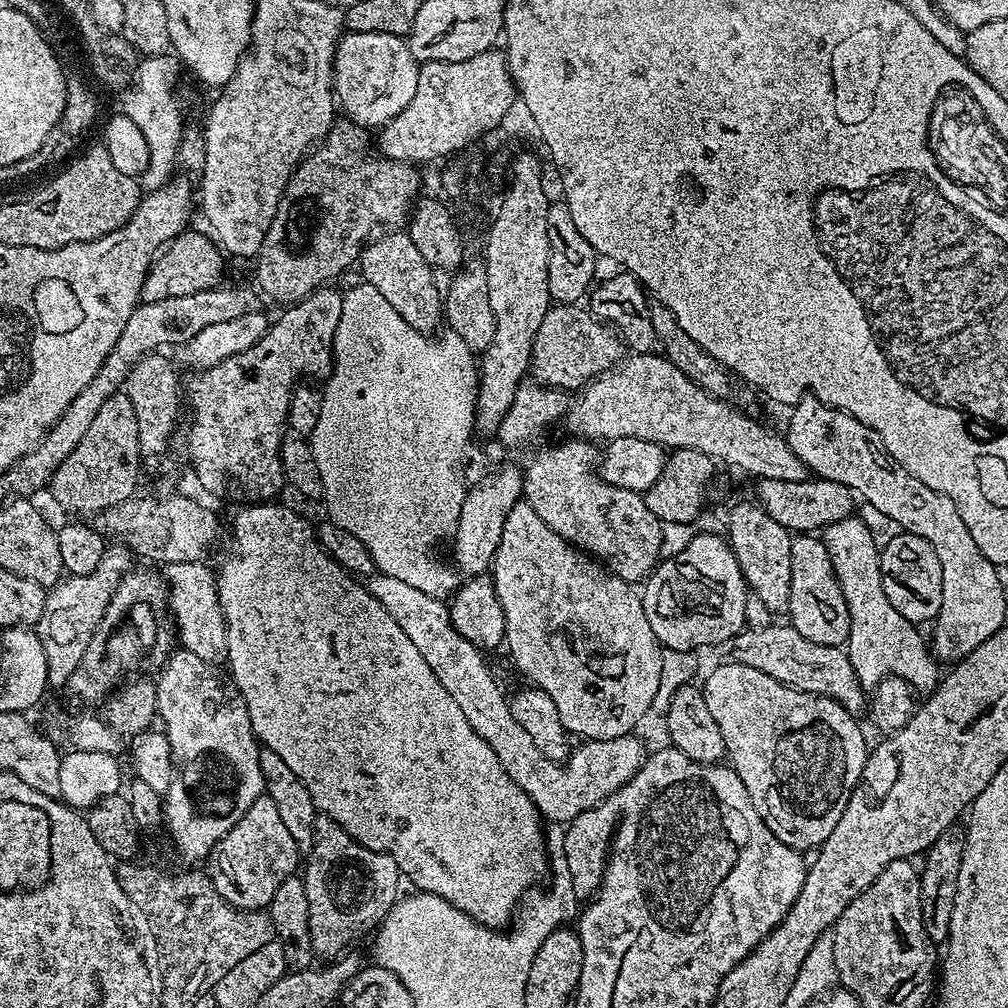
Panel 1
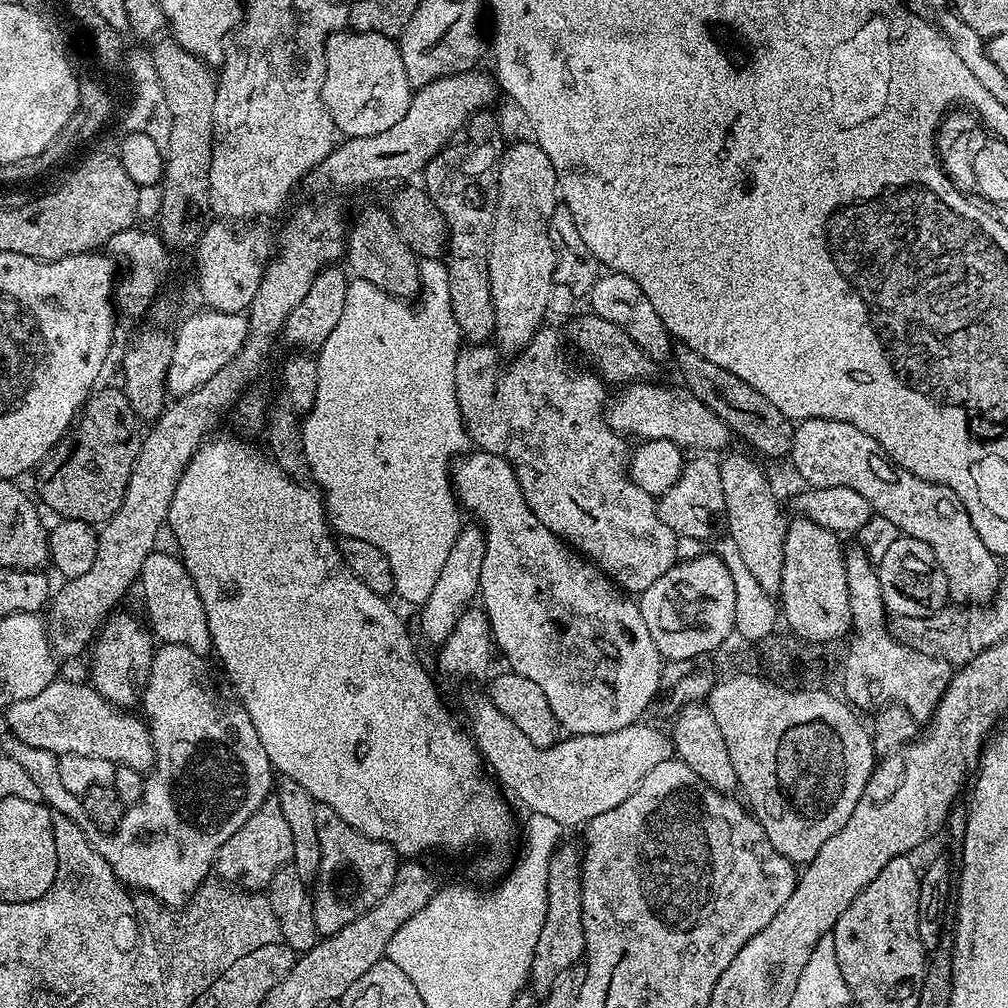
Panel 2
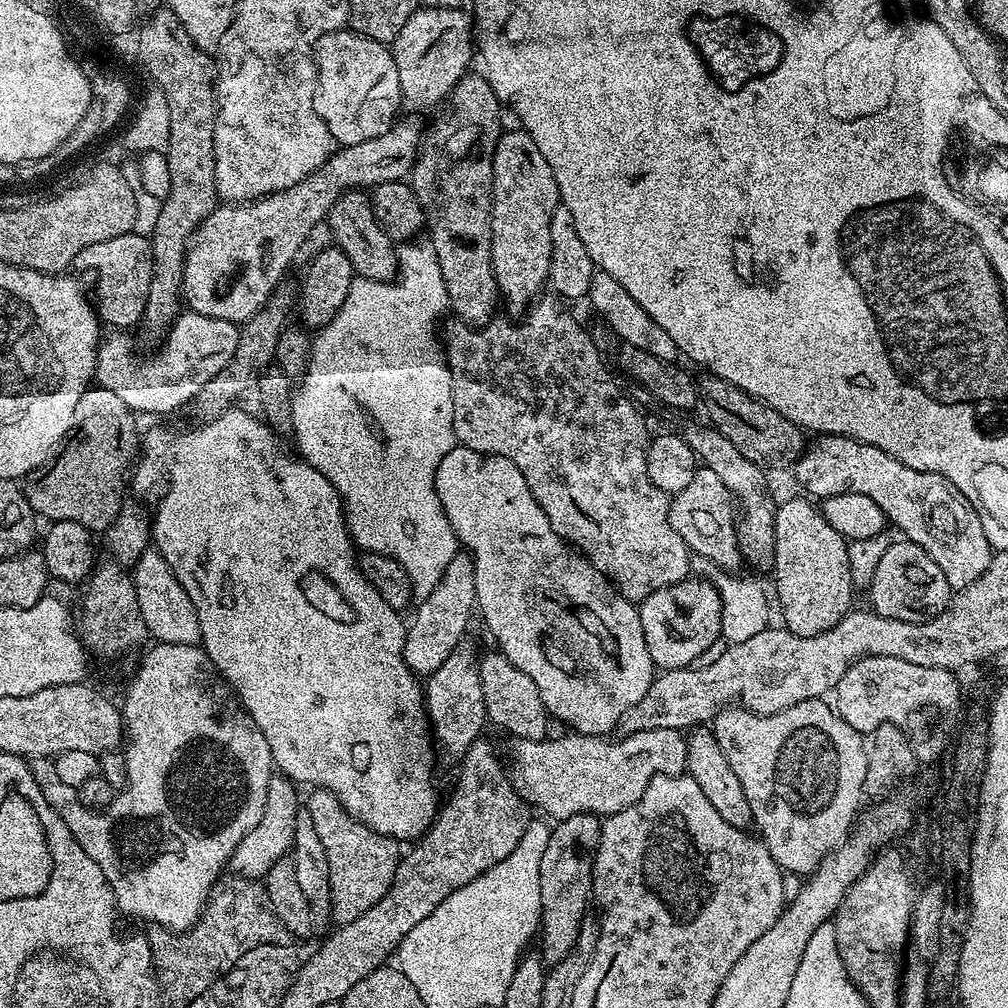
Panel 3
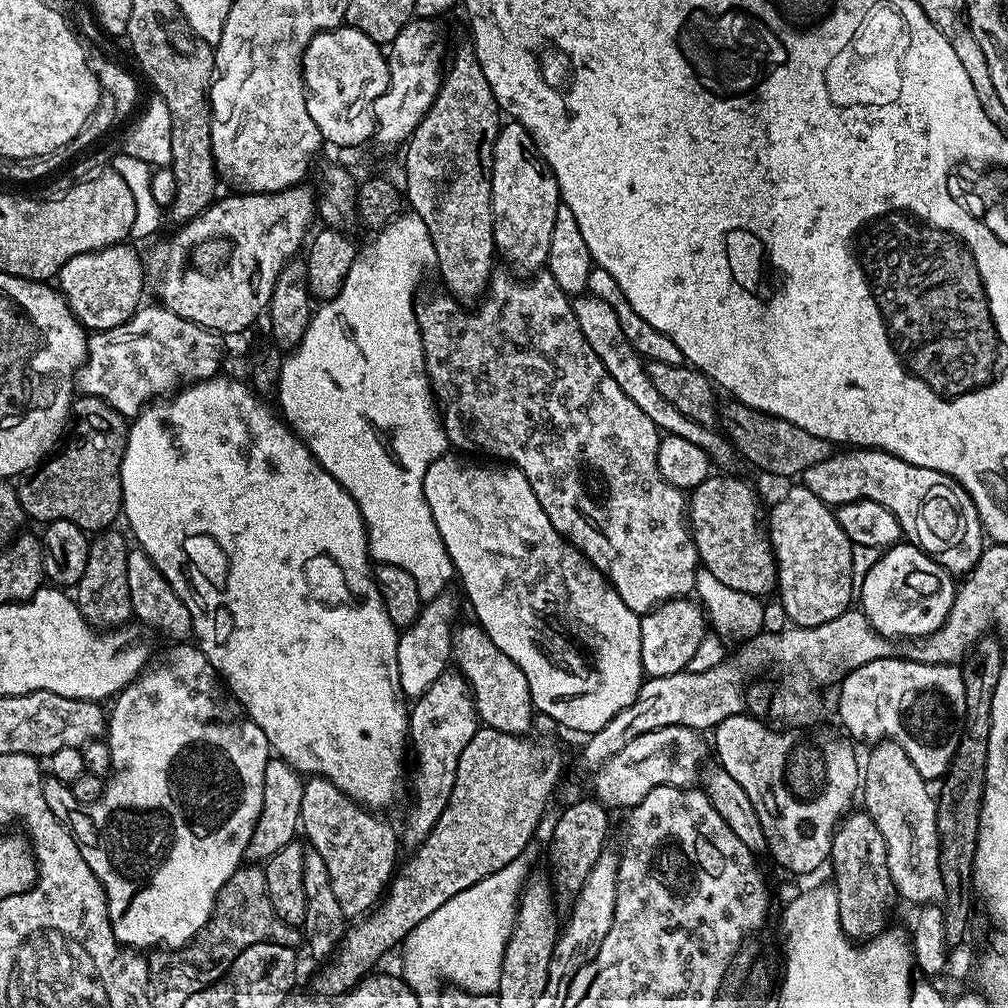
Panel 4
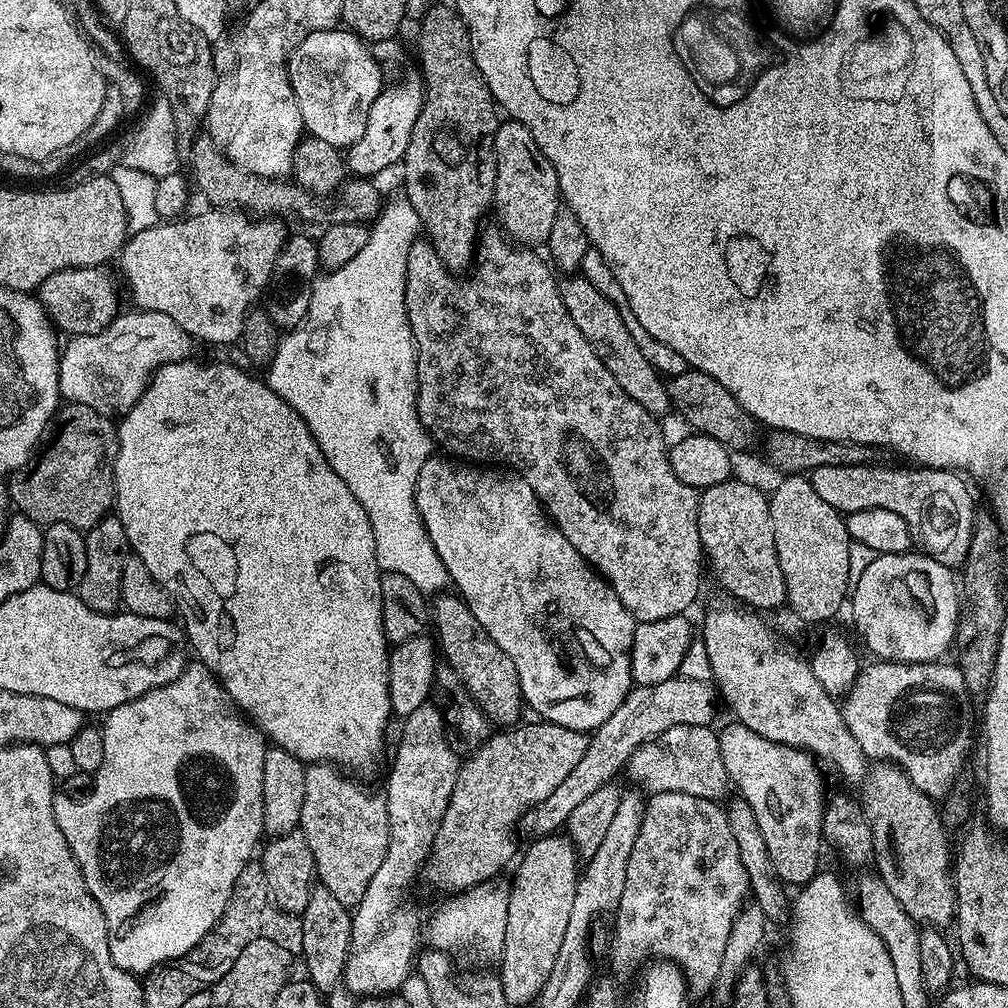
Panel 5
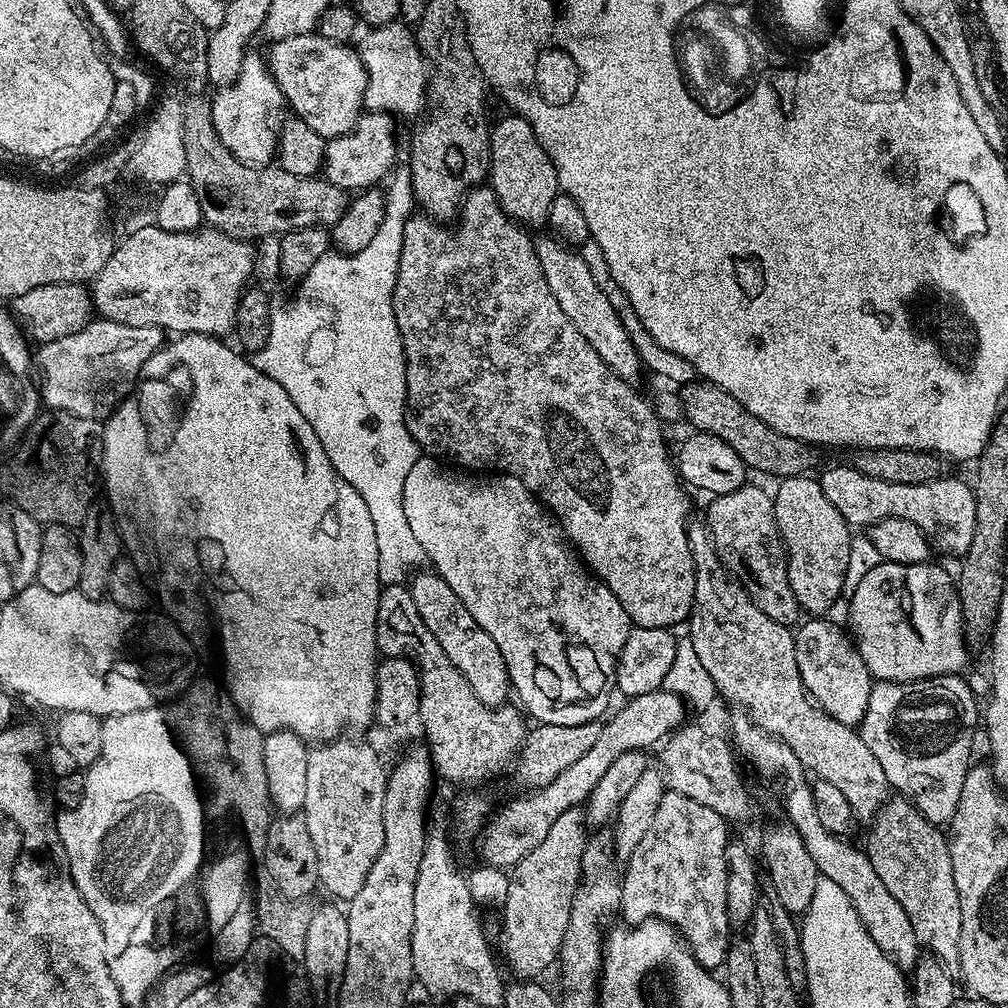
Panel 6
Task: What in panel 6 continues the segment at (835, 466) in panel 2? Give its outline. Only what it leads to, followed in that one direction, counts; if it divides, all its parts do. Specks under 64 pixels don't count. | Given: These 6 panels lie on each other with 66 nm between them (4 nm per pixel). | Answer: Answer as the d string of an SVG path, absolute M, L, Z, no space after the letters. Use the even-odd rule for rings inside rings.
M854 466L828 468L824 473L819 473L818 479L822 494L826 494L826 499L832 503L834 510L838 510L838 514L842 514L850 526L871 526L891 516L906 518L906 522L914 522L914 526L923 530L935 551L937 548L948 556L963 558L970 550L976 515L972 490L967 483L941 478L922 482L918 486L899 485L898 482L882 482L878 478L870 478Z

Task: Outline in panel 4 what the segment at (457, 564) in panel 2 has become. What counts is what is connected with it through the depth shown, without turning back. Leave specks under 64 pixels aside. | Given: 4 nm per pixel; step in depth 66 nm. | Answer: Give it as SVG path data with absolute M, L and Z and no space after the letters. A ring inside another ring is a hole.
M445 594L427 601L421 607L416 621L400 632L400 641L398 642L398 678L400 679L400 690L405 697L415 698L426 694L426 690L430 690L430 686L434 686L434 682L438 682L438 678L442 673L449 671L450 661L452 660L452 633L454 631L452 619L455 616L456 600L452 597L452 594Z

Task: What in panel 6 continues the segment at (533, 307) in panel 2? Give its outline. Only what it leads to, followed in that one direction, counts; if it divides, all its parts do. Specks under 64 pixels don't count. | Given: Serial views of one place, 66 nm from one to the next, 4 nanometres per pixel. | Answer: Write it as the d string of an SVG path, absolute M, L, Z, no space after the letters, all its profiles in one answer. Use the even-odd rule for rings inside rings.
M507 114L491 125L490 186L507 216L521 226L543 225L548 218L550 202L560 192L554 162L542 150L530 122L515 114Z

